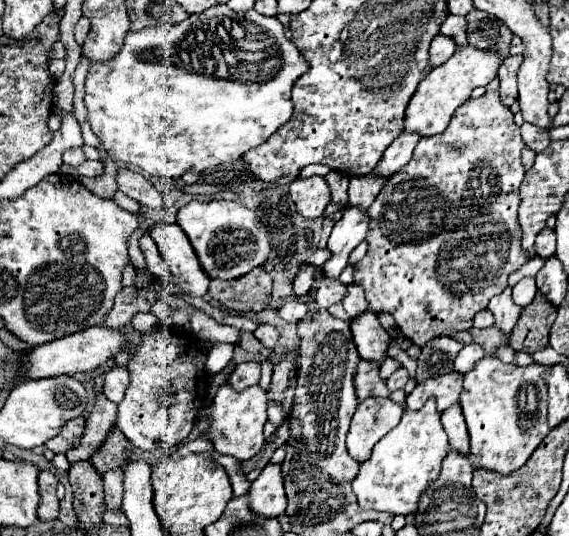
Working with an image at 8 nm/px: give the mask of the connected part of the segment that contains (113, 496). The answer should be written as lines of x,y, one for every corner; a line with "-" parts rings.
111,469
103,475
103,487
105,487
105,505
111,511
121,509
123,501
123,479
121,469

